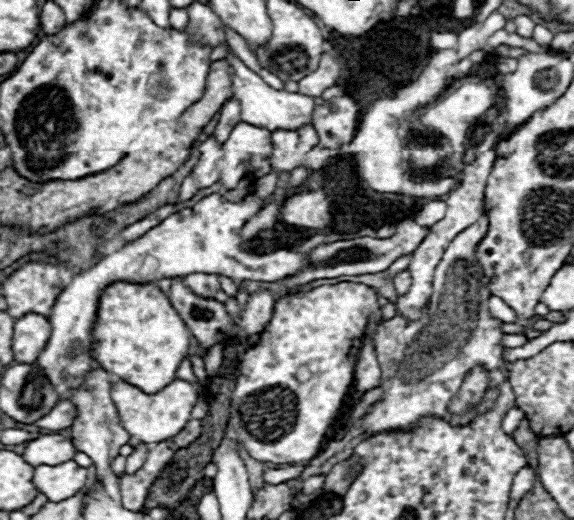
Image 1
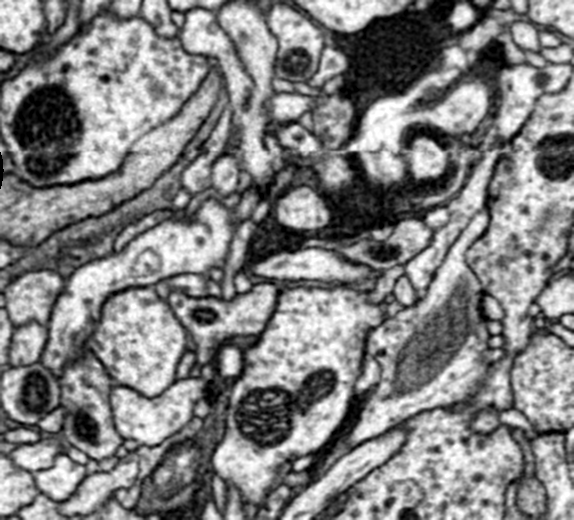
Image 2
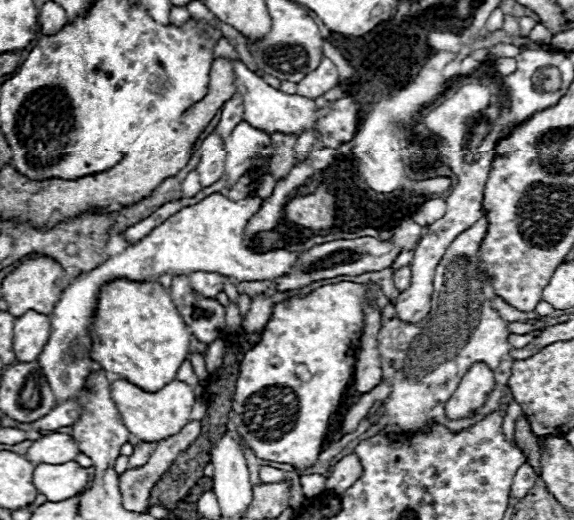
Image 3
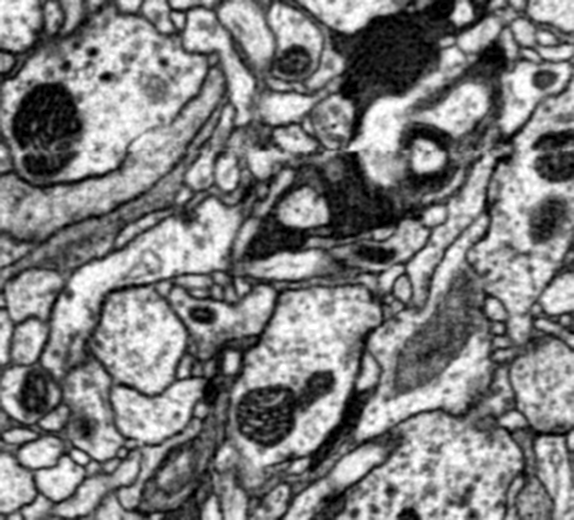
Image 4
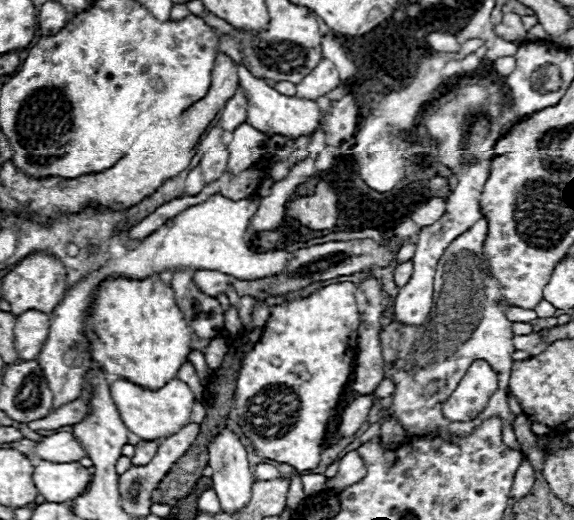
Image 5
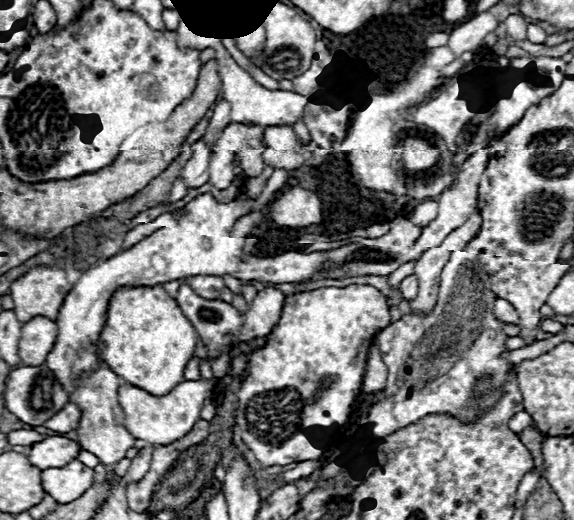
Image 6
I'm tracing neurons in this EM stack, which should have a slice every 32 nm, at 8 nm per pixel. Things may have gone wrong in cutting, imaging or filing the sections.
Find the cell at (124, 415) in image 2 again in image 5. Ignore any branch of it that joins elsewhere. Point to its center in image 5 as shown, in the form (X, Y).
(150, 414)

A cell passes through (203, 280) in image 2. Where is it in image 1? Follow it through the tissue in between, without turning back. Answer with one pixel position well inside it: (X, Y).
(206, 286)

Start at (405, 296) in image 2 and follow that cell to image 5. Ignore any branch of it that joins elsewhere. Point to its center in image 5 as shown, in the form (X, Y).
(403, 273)

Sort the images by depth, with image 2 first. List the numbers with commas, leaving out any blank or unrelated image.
2, 4, 6, 1, 3, 5

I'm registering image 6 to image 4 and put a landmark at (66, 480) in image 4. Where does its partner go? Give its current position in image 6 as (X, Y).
(74, 481)

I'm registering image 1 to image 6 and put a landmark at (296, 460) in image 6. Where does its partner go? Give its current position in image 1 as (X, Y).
(288, 459)

